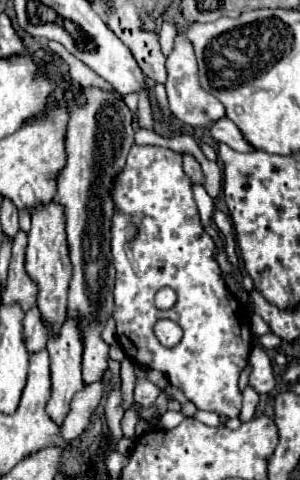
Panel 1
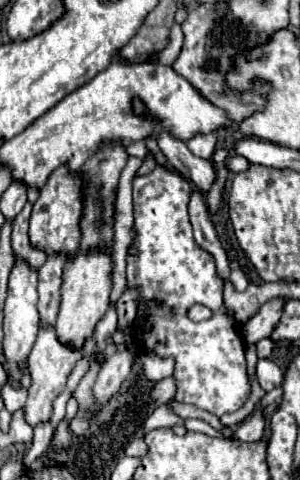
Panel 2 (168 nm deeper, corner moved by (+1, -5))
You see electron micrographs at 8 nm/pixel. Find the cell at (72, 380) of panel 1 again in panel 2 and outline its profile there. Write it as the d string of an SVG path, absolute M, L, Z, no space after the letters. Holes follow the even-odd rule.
M80 250L76 258L68 260L68 264L64 266L60 312L58 312L58 320L54 326L56 336L64 346L72 350L80 350L84 346L84 342L90 338L96 324L102 320L102 316L108 310L110 288L112 288L112 258L108 254Z

